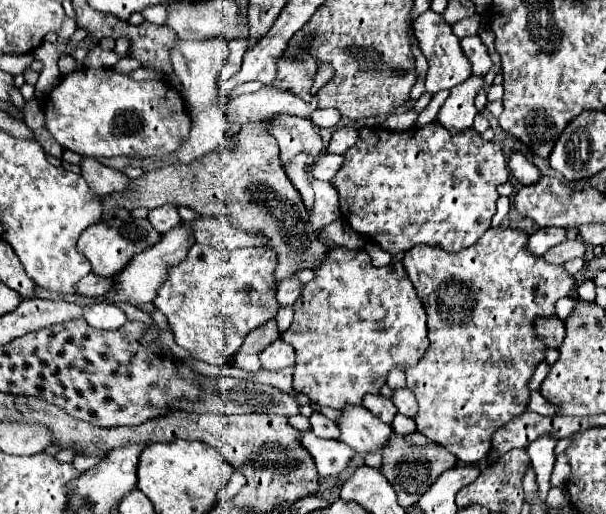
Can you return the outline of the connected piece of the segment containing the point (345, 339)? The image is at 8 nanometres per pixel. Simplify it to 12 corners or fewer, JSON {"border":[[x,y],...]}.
{"border":[[331,249],[281,335],[293,389],[361,405],[429,349],[401,263]]}

